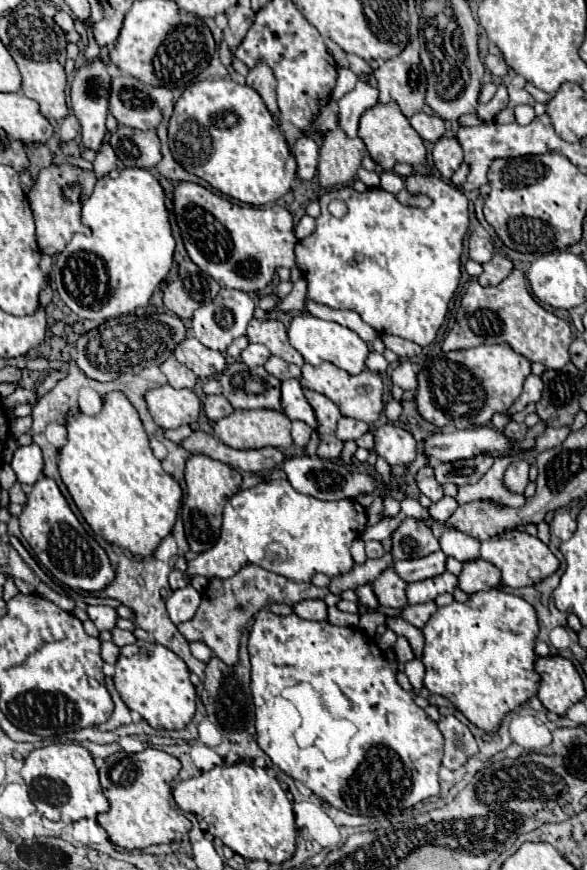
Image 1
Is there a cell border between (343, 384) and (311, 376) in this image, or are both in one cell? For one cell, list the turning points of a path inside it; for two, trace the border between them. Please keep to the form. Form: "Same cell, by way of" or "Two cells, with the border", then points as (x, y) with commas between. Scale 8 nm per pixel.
Same cell, by way of (324, 377)

